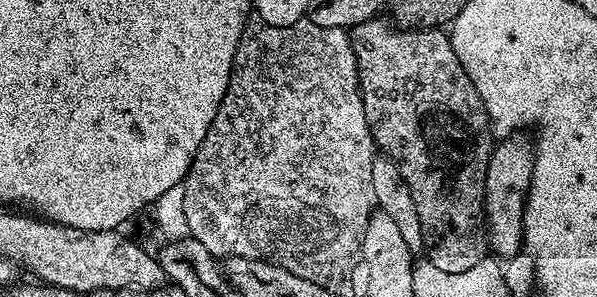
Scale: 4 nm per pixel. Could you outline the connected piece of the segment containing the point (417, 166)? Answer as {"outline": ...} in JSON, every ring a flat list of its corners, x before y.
{"outline":[[381,16,368,18,366,22,360,22,359,25,352,27,349,35,353,51,357,57,361,99,363,100,369,131,376,149,397,166,403,182,410,189,416,211,419,214,419,224,422,225,423,250,428,261,433,262,435,268,440,268,442,272,467,272,467,268,475,268,475,264,479,264,479,260,483,260,490,253,489,237,485,231,485,181,487,180,487,164,490,156,493,155,495,135,491,129,489,113,485,111,483,100,479,96,471,76,459,60,459,56,453,51,450,35,444,29,402,29,401,26,392,21,386,20,384,22,383,19,384,17]]}

